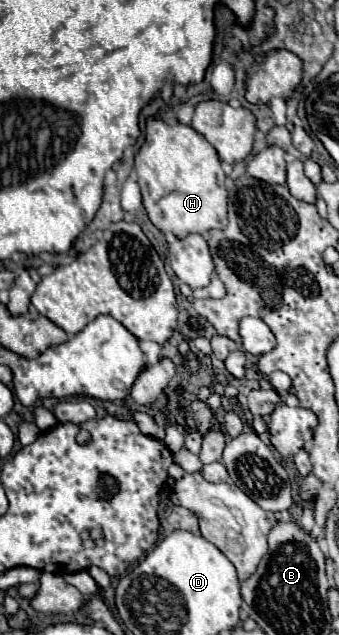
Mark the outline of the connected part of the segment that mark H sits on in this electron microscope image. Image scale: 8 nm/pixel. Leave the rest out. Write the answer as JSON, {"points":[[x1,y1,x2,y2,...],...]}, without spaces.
{"points":[[149,117,145,143,135,155,135,173,143,193,143,207,153,225,163,233,175,233,177,237,185,237,187,233,207,233,209,229,223,229,223,225,227,225,227,189,221,159,215,147,193,127,181,123,171,125,163,119]]}

